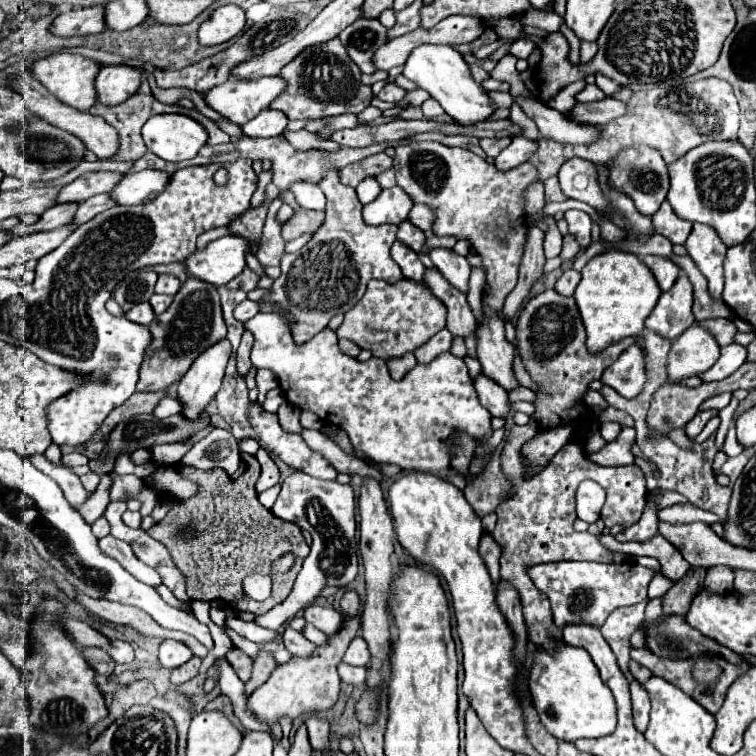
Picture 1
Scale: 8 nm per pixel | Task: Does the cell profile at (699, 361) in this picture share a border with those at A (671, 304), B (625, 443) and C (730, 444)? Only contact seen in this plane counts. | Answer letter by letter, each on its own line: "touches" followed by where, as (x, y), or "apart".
A: touches (683, 331)
B: apart
C: apart

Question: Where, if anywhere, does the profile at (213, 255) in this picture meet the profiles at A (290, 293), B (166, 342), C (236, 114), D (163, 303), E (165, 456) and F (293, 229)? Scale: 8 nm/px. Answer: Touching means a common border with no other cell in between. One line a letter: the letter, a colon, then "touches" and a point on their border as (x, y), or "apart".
A: apart
B: touches (203, 281)
C: apart
D: apart
E: apart
F: apart

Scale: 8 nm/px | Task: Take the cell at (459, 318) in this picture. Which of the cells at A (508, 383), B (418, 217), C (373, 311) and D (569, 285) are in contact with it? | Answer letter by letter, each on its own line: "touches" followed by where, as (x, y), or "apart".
A: touches (475, 327)
B: apart
C: touches (439, 300)
D: apart

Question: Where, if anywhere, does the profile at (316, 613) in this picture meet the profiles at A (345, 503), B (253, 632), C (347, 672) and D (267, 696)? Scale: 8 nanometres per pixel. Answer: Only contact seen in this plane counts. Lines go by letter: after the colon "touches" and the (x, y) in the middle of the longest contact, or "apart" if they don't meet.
A: touches (309, 605)
B: apart
C: apart
D: touches (341, 627)

